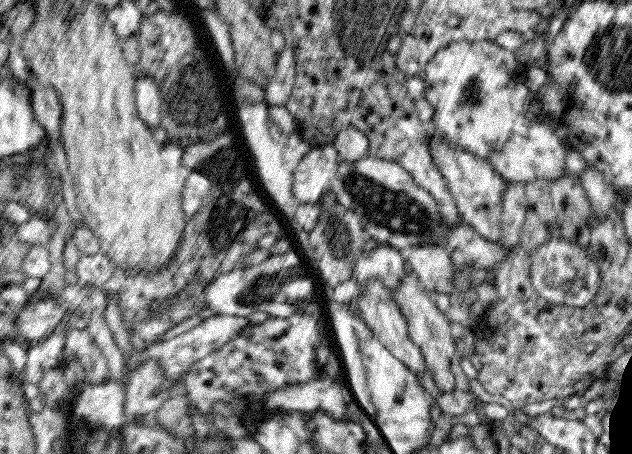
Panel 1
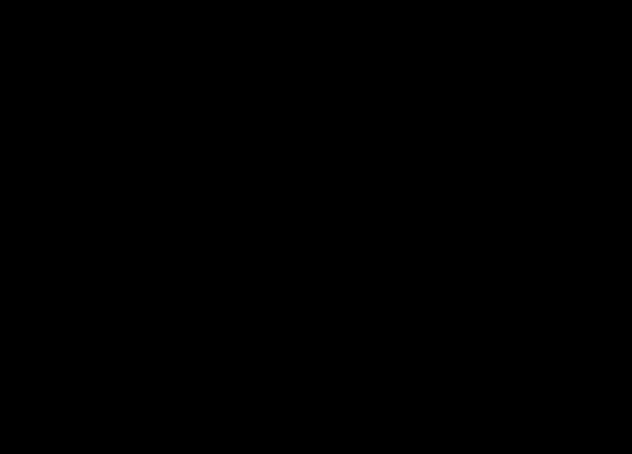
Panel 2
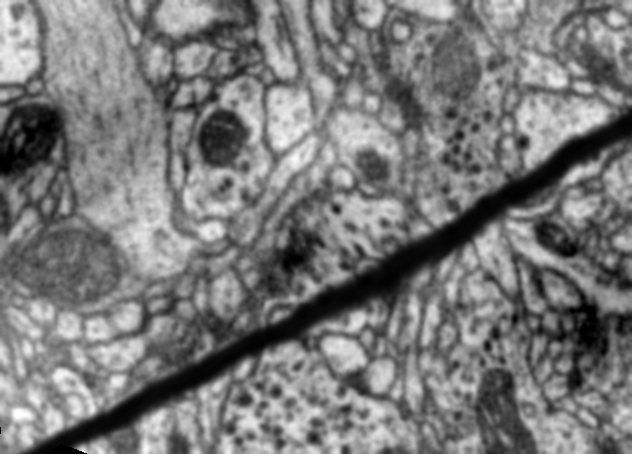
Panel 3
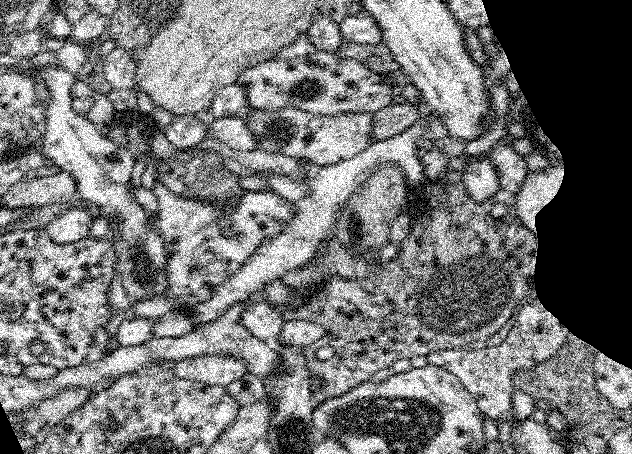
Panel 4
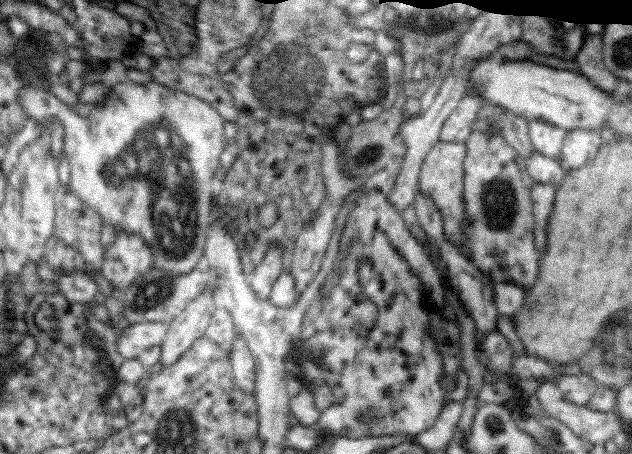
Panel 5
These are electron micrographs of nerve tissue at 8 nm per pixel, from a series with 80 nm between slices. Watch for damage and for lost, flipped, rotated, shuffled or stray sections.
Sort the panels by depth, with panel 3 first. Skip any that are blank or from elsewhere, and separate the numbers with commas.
3, 5, 4, 1

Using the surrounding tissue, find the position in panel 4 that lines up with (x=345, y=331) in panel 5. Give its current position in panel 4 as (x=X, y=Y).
(x=200, y=271)

